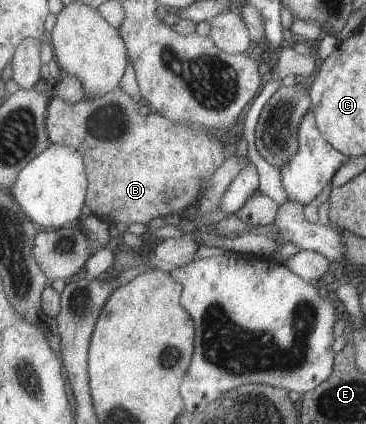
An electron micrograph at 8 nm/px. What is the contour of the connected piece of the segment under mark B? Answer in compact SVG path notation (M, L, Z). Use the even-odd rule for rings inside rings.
M117 87L99 98L87 98L83 102L69 104L61 96L52 97L47 113L47 130L53 145L75 146L85 158L89 188L86 205L91 213L110 224L149 224L153 218L183 214L195 204L202 188L216 176L217 168L225 162L225 135L215 134L201 124L181 124L159 112L147 116L139 114L141 103L131 99L124 89Z

